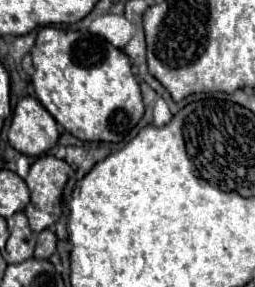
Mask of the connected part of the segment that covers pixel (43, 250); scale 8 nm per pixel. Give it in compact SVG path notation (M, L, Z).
M44 229L36 235L36 249L34 257L36 259L48 259L56 251L56 233L52 229Z

